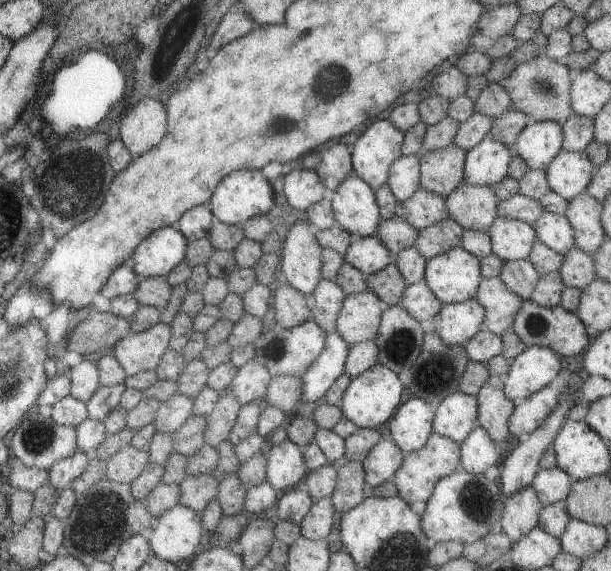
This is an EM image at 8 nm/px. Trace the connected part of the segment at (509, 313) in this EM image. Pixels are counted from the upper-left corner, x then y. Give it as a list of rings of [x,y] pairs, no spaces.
[[[498,276],[482,278],[473,299],[478,301],[485,314],[479,330],[496,336],[502,336],[511,328],[523,301],[522,297],[506,289]]]

